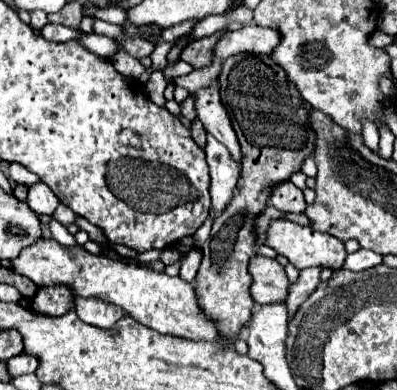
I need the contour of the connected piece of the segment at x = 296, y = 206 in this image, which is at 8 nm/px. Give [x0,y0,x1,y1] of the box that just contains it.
[271,180,307,212]

